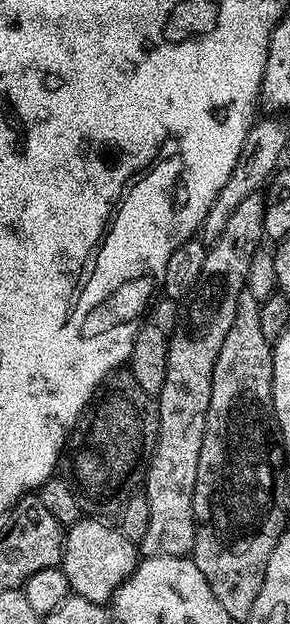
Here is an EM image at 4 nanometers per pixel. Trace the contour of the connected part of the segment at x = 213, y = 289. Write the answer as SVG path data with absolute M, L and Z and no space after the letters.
M263 191L249 193L249 197L245 197L245 201L237 205L233 217L229 217L229 225L225 225L225 233L221 233L221 237L208 250L205 265L201 269L199 280L195 283L195 289L182 304L179 322L175 330L170 332L167 341L165 385L159 390L157 396L159 440L145 480L145 496L149 503L149 527L139 543L140 552L144 556L186 556L194 550L193 489L197 481L197 461L201 453L203 435L207 431L207 410L213 389L213 369L217 365L221 345L225 345L225 333L229 333L229 325L233 325L233 317L237 313L237 297L247 285L247 265L255 252L260 250L262 243L259 242L264 242L265 239L263 233L265 207L266 198Z

